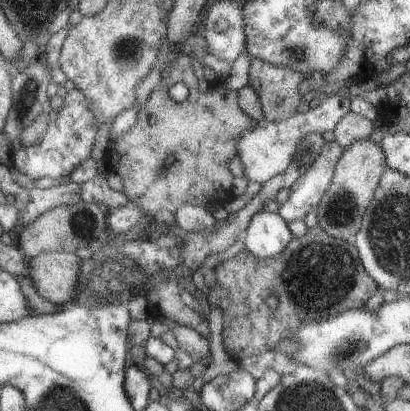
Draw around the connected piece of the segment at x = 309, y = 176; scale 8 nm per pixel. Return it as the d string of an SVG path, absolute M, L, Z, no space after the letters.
M336 142L323 144L320 153L308 169L289 187L290 195L284 204L280 204L277 216L284 222L291 223L296 219L303 219L307 213L316 209L322 194L328 184L340 159L343 149Z

